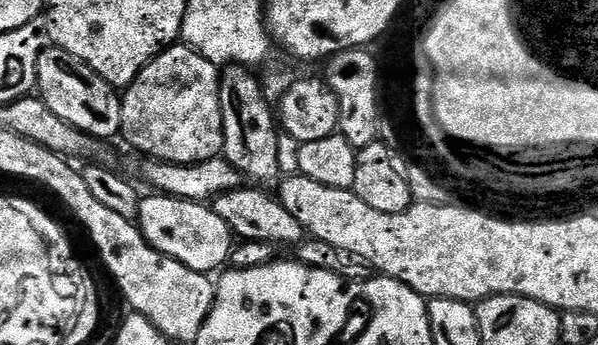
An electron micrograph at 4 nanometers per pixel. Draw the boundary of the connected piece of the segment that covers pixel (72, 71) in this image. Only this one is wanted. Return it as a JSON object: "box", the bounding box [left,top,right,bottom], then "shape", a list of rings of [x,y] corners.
{"box":[37,45,122,141],"shape":[[[50,45],[40,53],[37,94],[68,125],[103,141],[110,141],[122,129],[122,100],[119,92],[100,77],[80,57]]]}

